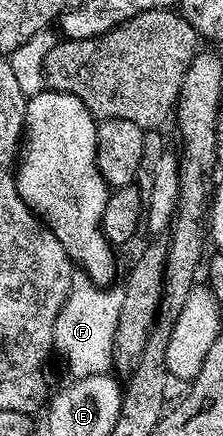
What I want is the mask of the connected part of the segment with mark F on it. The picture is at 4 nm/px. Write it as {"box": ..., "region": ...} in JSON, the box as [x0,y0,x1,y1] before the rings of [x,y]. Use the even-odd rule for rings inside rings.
{"box":[54,269,124,379],"region":[[[81,269],[75,270],[68,301],[64,301],[54,326],[54,351],[62,354],[74,379],[104,375],[111,370],[116,325],[120,321],[120,305],[124,305],[121,286],[99,285],[92,282]]]}

